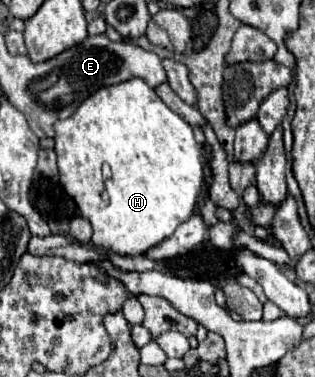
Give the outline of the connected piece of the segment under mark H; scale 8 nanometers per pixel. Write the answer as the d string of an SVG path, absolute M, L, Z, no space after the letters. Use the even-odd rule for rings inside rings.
M137 77L97 89L69 119L57 121L55 153L61 185L77 203L81 215L93 225L93 245L119 255L143 255L149 247L173 235L177 225L193 215L197 195L203 187L201 145L193 137L191 125ZM105 165L111 167L109 177L103 177Z

